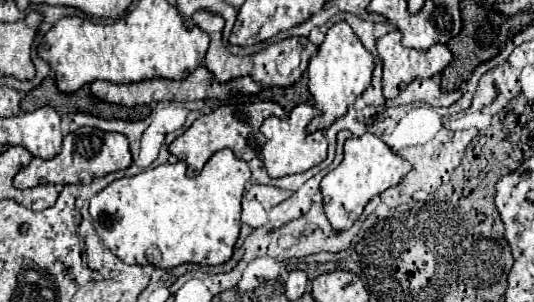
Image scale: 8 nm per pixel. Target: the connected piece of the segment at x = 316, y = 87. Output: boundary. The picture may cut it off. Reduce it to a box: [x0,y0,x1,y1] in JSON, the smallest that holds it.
[308,22,374,118]

